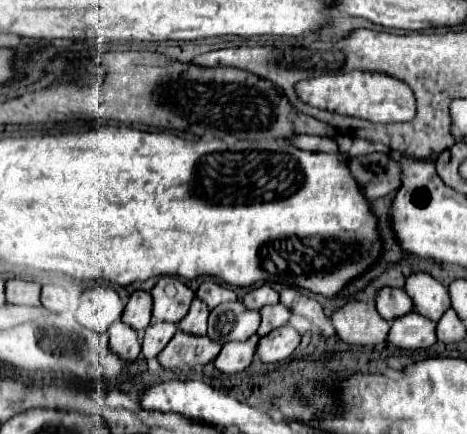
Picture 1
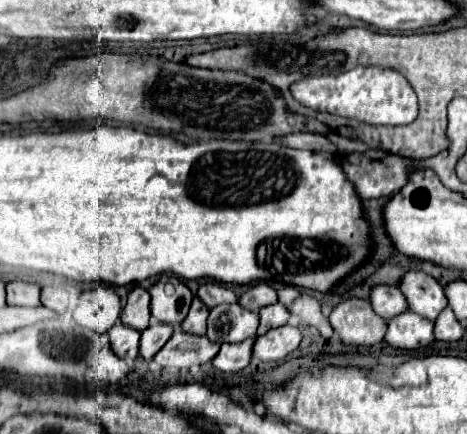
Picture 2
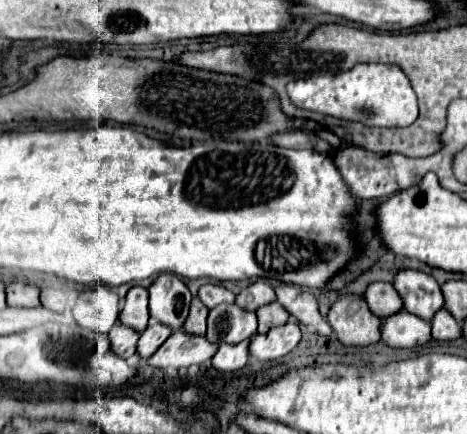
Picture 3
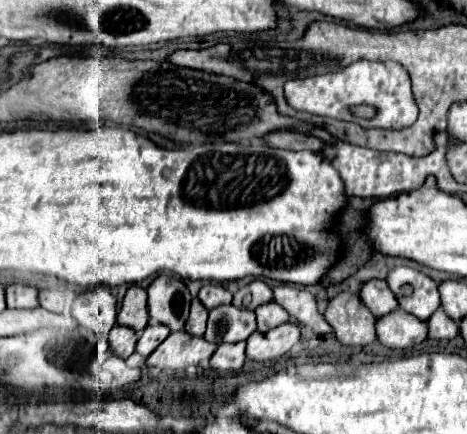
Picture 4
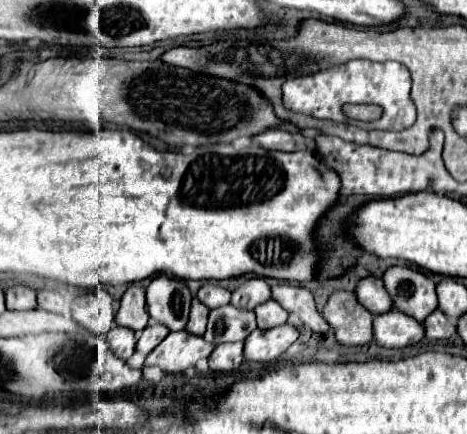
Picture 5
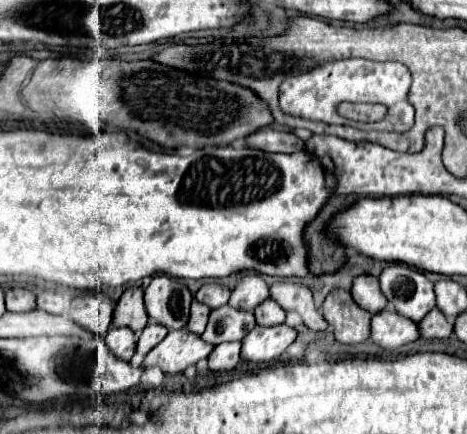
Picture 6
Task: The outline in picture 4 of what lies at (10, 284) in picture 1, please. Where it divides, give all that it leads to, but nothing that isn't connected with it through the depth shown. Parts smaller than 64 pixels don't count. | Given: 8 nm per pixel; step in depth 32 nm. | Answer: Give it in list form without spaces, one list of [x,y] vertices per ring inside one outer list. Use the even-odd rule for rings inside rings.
[[[10,284],[6,286],[6,304],[8,308],[36,308],[38,290],[24,284]]]

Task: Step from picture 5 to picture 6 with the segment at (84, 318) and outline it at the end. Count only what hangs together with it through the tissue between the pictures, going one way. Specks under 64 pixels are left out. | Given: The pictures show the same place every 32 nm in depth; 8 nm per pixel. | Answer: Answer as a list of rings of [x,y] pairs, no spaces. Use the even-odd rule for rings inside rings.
[[[104,292],[78,296],[72,300],[70,318],[82,328],[104,338],[112,322],[112,300]]]

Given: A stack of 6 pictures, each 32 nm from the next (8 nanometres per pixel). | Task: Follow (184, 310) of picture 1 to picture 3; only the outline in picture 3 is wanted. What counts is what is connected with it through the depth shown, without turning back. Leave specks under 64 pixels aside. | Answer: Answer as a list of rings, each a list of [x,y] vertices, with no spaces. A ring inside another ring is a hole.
[[[162,274],[148,288],[148,292],[150,292],[150,316],[170,328],[182,328],[192,298],[186,284],[176,276]]]

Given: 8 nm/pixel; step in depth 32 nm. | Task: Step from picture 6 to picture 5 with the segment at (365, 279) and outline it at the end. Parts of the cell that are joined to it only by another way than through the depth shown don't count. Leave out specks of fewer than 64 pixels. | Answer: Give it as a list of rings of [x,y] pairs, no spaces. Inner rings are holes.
[[[370,276],[370,278],[360,280],[358,288],[356,288],[356,296],[358,296],[358,302],[376,316],[384,314],[392,308],[392,298],[388,296],[384,282],[380,278]]]

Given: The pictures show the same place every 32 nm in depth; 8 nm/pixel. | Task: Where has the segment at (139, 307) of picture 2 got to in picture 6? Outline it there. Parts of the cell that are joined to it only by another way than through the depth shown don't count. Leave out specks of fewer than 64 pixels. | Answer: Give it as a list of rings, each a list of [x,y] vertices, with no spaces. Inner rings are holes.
[[[134,284],[124,290],[122,298],[118,300],[118,308],[114,312],[112,324],[116,328],[126,326],[134,332],[140,332],[148,322],[148,314],[144,308],[144,288]]]

